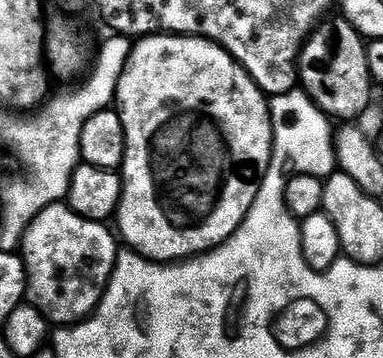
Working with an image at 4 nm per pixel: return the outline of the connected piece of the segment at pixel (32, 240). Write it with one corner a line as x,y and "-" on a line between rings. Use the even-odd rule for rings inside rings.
60,201
41,209
21,236
21,258
27,275
25,299
47,318
48,324
81,323
98,305
115,268
116,236
113,231
111,236
109,228
107,223
81,217

